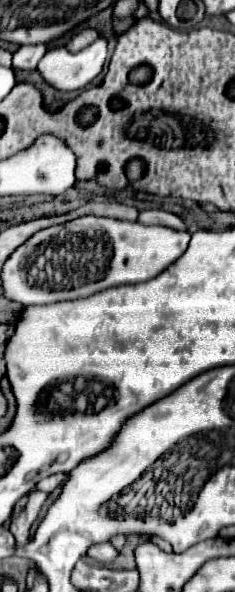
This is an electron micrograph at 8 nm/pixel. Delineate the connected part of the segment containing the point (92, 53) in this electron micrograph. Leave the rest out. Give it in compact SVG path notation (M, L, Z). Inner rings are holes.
M99 35L79 53L69 53L65 47L49 49L39 61L41 75L61 91L75 91L91 83L103 69L107 59L107 39Z

